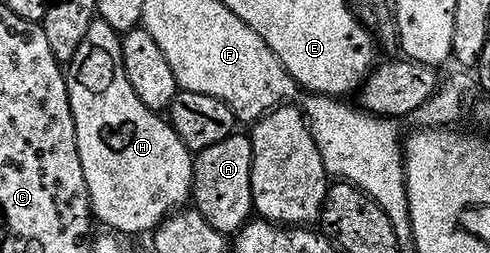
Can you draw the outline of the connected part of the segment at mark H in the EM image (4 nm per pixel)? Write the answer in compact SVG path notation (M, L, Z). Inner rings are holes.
M94 36L78 49L76 60L82 73L69 73L69 102L73 122L77 128L77 150L83 167L84 188L89 188L89 201L93 204L92 216L106 225L106 230L121 233L152 234L170 215L176 214L180 205L190 204L195 193L195 157L188 145L173 130L172 124L160 121L160 116L149 109L135 95L125 74L125 67L117 52L118 42L104 41Z

